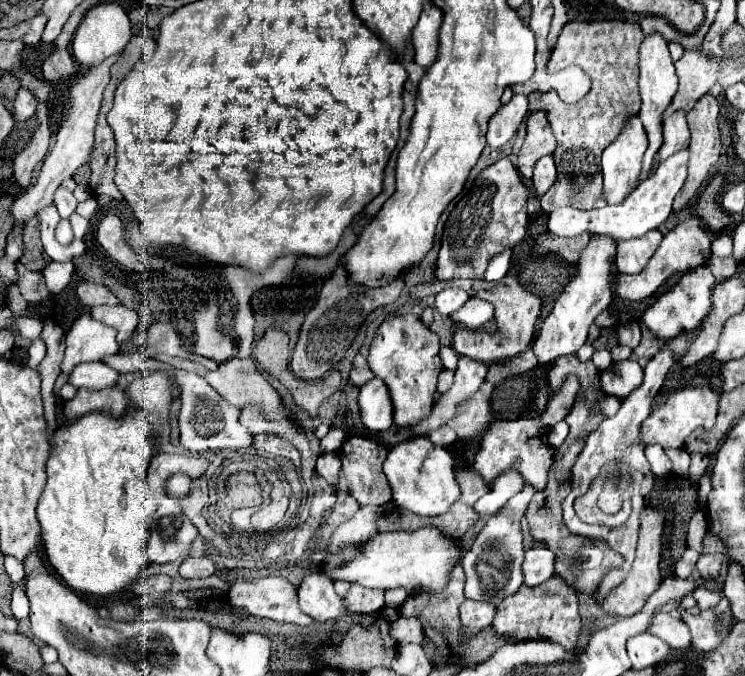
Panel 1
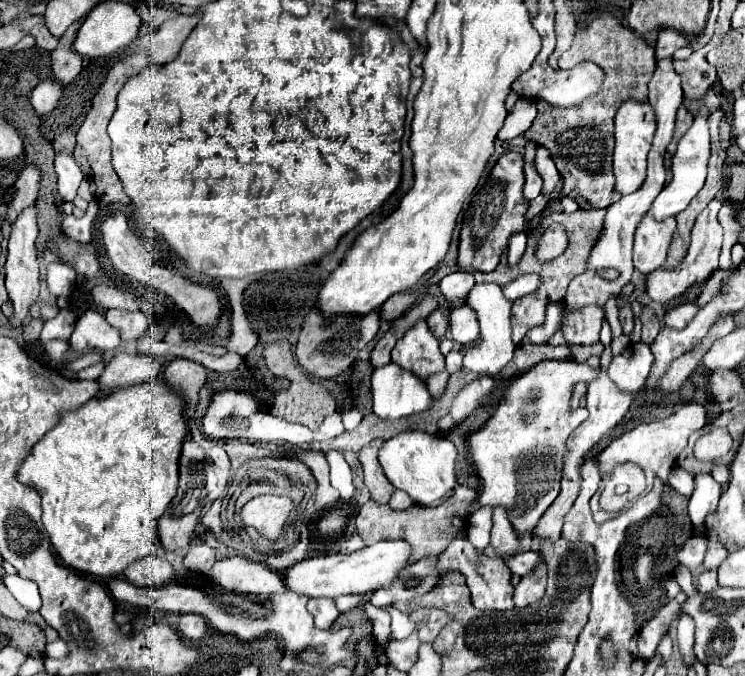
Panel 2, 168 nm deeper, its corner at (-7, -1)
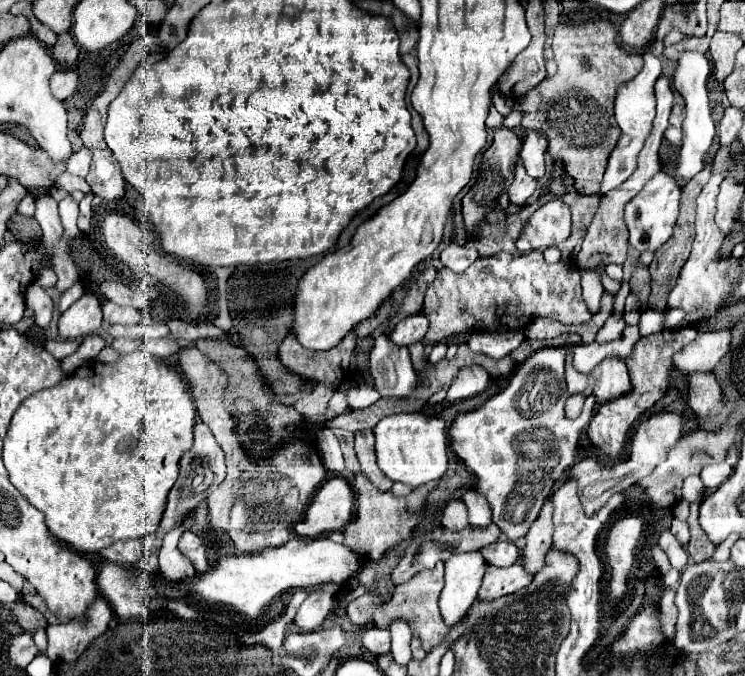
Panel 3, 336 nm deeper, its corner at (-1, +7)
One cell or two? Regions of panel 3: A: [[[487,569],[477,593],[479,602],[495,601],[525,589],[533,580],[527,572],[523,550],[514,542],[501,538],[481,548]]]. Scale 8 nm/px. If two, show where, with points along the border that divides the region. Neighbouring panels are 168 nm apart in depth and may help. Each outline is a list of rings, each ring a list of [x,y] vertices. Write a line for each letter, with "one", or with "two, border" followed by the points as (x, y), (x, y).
A: two, border (519, 550), (517, 559), (510, 566), (487, 565)

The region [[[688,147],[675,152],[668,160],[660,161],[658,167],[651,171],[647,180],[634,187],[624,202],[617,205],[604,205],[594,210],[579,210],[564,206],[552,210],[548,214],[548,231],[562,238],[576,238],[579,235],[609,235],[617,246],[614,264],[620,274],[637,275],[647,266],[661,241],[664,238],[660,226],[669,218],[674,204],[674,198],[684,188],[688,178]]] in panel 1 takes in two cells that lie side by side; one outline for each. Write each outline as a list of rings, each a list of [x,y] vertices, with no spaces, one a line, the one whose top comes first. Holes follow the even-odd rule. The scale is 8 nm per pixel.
[[[688,147],[675,152],[668,160],[660,161],[658,167],[651,171],[647,180],[634,187],[624,202],[617,205],[604,205],[594,210],[579,210],[575,207],[564,206],[552,210],[548,214],[548,231],[562,238],[576,238],[579,235],[609,235],[616,243],[637,239],[660,226],[669,218],[674,204],[674,198],[684,188],[688,178]]]
[[[653,229],[637,239],[618,243],[614,264],[620,274],[637,275],[647,266],[654,255],[664,235],[660,229]]]

